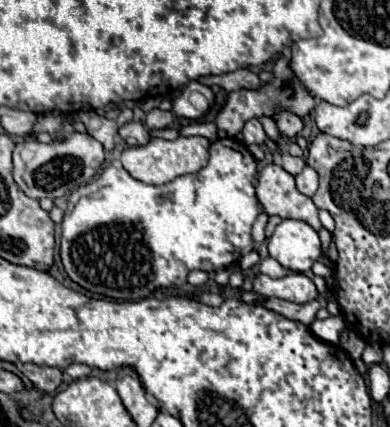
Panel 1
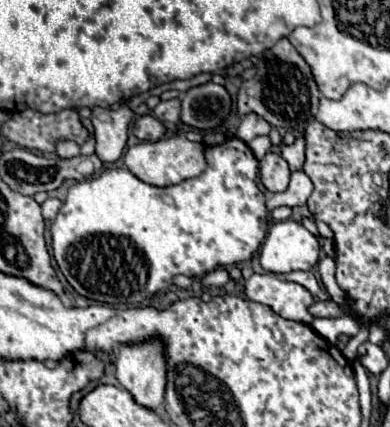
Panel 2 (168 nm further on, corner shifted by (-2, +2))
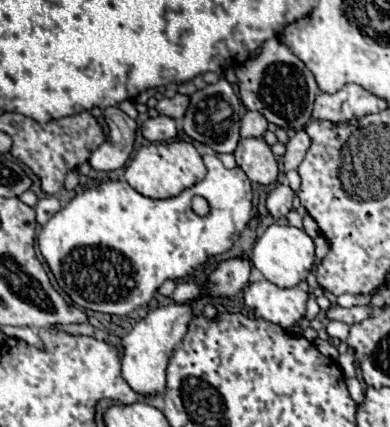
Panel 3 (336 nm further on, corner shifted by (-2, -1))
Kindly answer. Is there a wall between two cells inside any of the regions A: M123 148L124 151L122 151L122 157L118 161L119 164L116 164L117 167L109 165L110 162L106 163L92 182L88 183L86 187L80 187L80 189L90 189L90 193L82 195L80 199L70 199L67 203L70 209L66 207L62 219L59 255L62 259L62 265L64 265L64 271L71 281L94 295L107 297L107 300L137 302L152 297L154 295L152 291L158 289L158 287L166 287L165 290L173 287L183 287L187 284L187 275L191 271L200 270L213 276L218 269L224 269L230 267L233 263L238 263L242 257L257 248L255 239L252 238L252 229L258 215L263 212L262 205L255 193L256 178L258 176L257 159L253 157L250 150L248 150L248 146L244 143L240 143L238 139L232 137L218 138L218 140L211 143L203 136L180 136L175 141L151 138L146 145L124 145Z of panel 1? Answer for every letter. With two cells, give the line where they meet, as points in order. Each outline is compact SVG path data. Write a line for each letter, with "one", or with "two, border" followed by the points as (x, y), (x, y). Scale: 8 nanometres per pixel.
A: two, border (211, 143), (207, 162), (203, 167), (161, 184), (143, 182), (119, 164)

